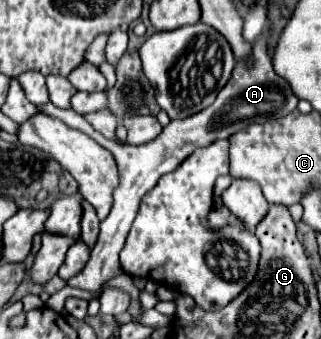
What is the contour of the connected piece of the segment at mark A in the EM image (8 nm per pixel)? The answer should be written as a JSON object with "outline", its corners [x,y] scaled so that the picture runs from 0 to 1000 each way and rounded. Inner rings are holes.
{"outline":[[[816,100],[816,112],[791,130],[785,165],[791,165],[791,195],[766,201],[766,195],[741,189],[729,201],[710,248],[685,265],[685,277],[673,283],[673,301],[660,313],[648,313],[642,324],[629,324],[629,330],[617,330],[617,336],[604,336],[579,354],[536,354],[505,383],[505,395],[492,407],[480,407],[474,419],[442,425],[442,431],[405,431],[405,425],[393,431],[386,419],[330,413],[312,389],[299,389],[280,372],[280,360],[262,342],[237,336],[218,319],[199,324],[199,319],[162,313],[156,301],[112,313],[137,336],[193,354],[218,378],[237,378],[237,383],[274,395],[280,407],[312,419],[324,437],[336,437],[349,448],[349,460],[361,466],[361,484],[368,484],[368,501],[374,501],[374,537],[368,537],[368,555],[355,560],[349,619],[343,619],[336,643],[312,661],[312,696],[305,696],[305,714],[293,726],[293,737],[280,743],[274,779],[262,785],[262,796],[243,814],[212,826],[218,844],[299,861],[299,855],[315,855],[318,841],[355,814],[386,805],[374,791],[368,749],[374,749],[374,737],[386,726],[386,708],[399,696],[399,678],[405,678],[405,667],[424,643],[436,590],[449,584],[449,572],[461,572],[486,549],[498,519],[548,501],[561,490],[561,478],[579,472],[598,454],[598,442],[648,431],[654,419],[673,419],[685,407],[717,407],[723,395],[748,389],[760,372],[779,372],[785,360],[847,360],[847,354],[897,342],[903,330],[922,324],[928,289],[903,265],[897,242],[885,230],[872,230],[847,201],[847,177],[829,153],[829,100]]]}

